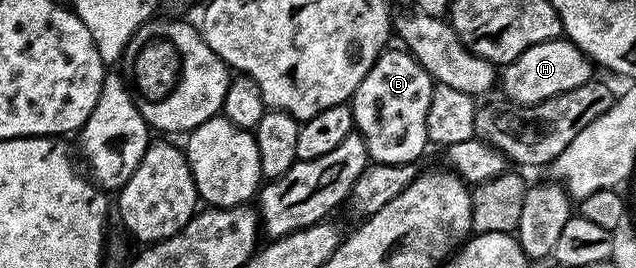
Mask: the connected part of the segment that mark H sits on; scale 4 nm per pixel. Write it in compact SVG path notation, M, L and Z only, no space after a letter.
M564 38L539 42L523 50L519 58L504 65L499 72L500 83L505 83L505 92L509 95L506 97L514 104L538 104L567 90L575 90L575 86L583 86L594 76L593 61L579 50L579 46Z

